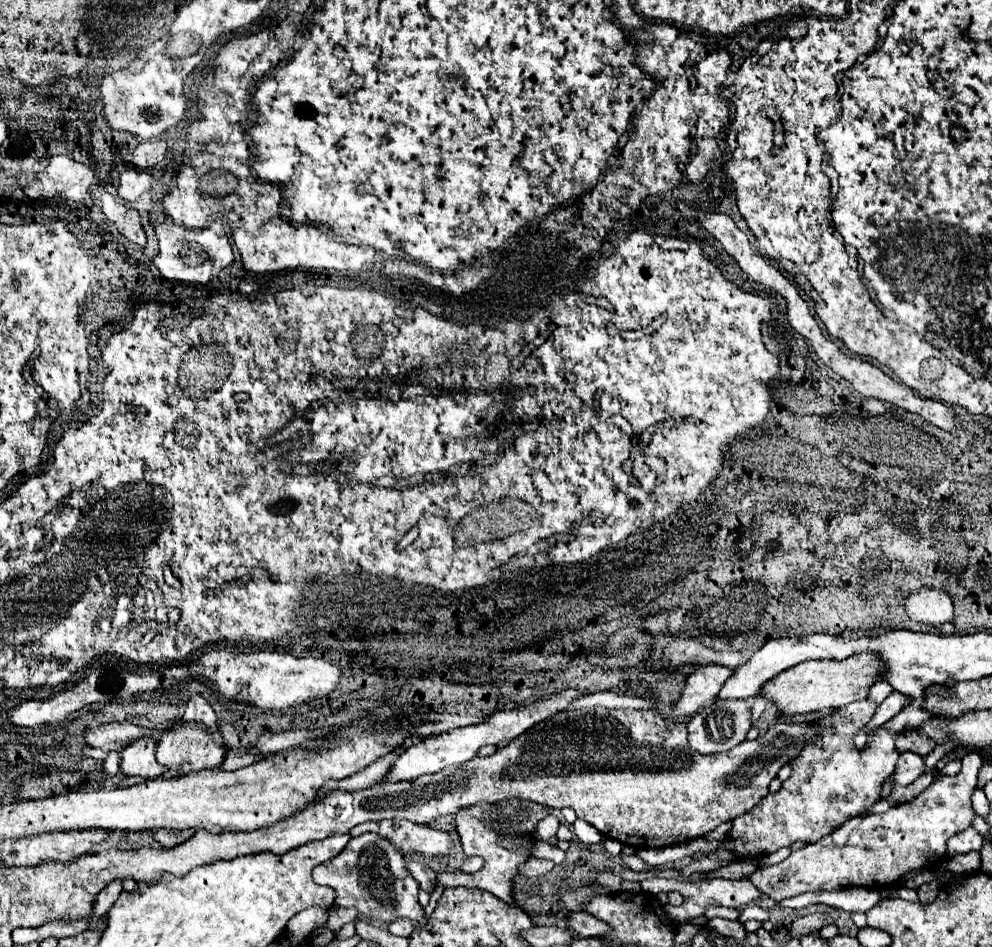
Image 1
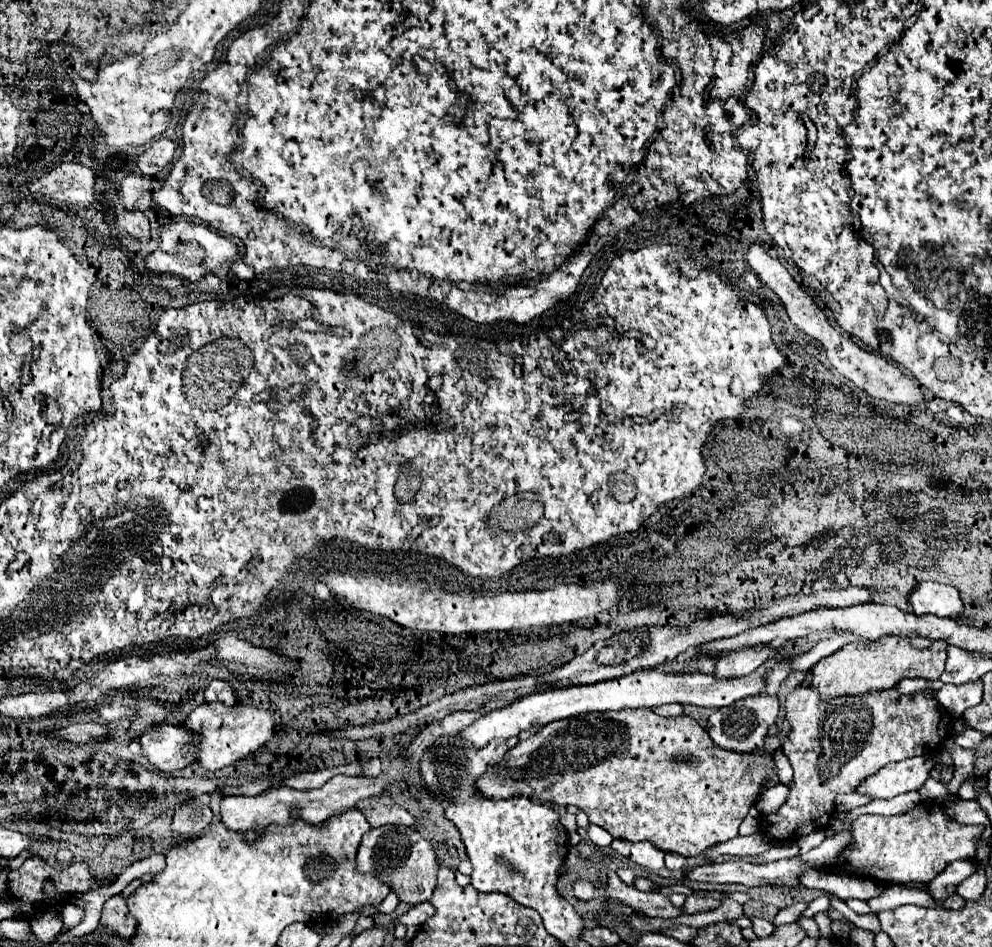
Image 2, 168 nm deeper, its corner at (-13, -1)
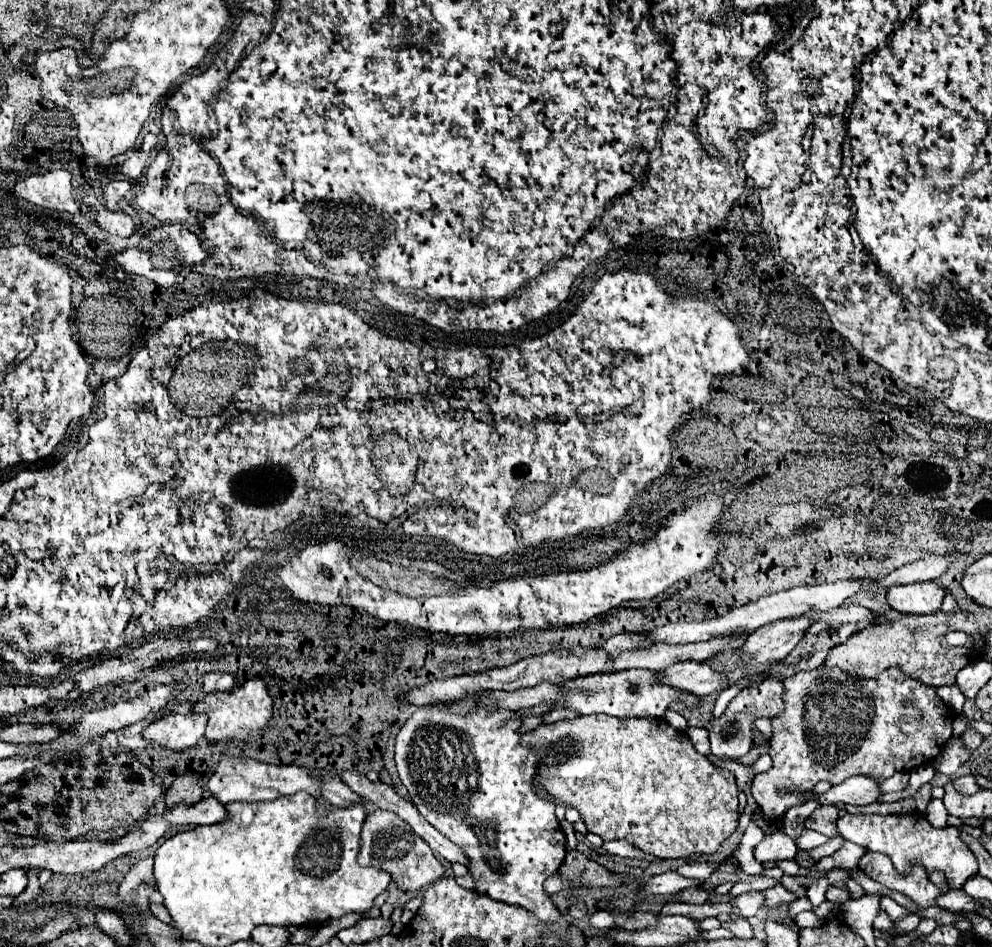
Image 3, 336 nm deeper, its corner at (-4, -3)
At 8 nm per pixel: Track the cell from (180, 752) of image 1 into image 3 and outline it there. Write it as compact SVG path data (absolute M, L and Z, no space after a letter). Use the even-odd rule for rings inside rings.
M250 678L244 684L236 686L232 692L216 692L216 694L206 694L204 700L196 702L194 712L206 712L208 714L208 726L206 726L206 740L208 742L248 742L252 732L262 730L270 716L272 716L272 706L274 700L272 696L266 696L268 688L264 680L260 678Z

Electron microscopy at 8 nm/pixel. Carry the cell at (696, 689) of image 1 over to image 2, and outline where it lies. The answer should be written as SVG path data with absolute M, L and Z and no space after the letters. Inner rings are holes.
M747 648L741 652L729 652L719 658L715 666L715 678L717 680L731 680L731 678L741 678L745 674L755 672L767 658L779 656L777 648Z

